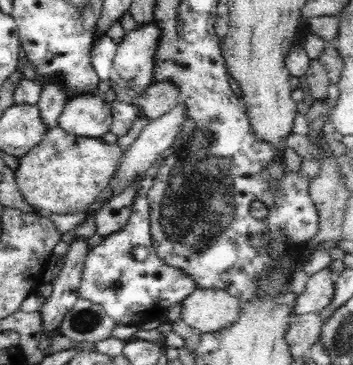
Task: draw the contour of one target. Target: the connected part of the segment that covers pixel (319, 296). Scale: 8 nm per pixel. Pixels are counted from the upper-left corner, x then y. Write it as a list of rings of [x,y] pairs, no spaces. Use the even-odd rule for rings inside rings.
[[[329,267],[309,276],[306,289],[294,300],[293,315],[326,311],[327,303],[333,298],[336,279],[337,275]]]

